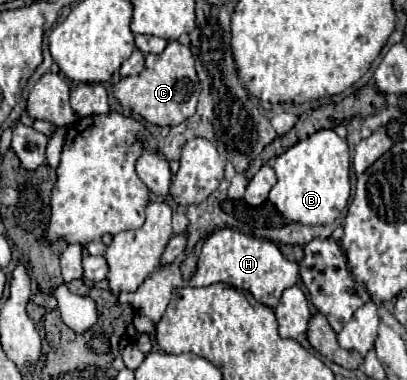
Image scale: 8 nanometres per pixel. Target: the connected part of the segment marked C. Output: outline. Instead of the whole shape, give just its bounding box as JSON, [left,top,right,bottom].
[114,40,200,126]

